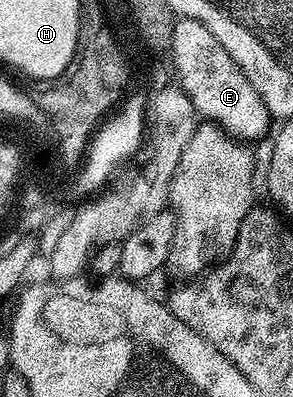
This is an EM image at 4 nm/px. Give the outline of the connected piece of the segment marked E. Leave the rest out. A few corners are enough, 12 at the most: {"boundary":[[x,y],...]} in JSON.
{"boundary":[[178,18],[179,87],[235,139],[270,134],[255,85],[207,25]]}

